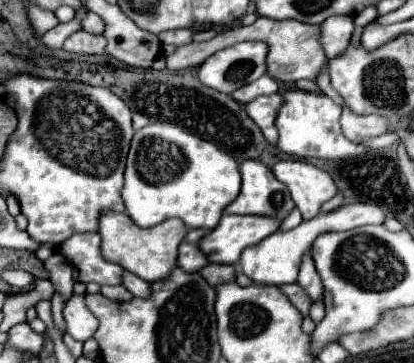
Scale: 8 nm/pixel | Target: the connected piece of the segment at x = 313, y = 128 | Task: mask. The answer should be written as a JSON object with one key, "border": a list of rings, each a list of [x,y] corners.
{"border":[[[291,89],[285,93],[285,103],[277,113],[277,129],[279,143],[277,147],[295,157],[313,157],[313,159],[329,159],[329,161],[355,160],[359,155],[367,153],[367,147],[349,141],[341,133],[339,125],[341,105],[337,105],[331,97],[323,93],[309,93],[301,89]]]}

